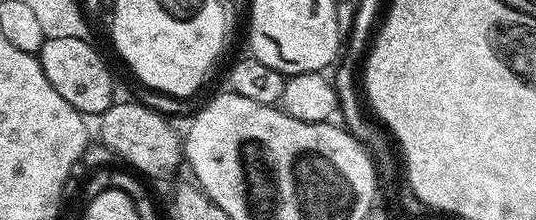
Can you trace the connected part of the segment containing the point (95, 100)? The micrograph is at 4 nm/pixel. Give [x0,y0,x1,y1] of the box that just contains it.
[39,37,115,116]

